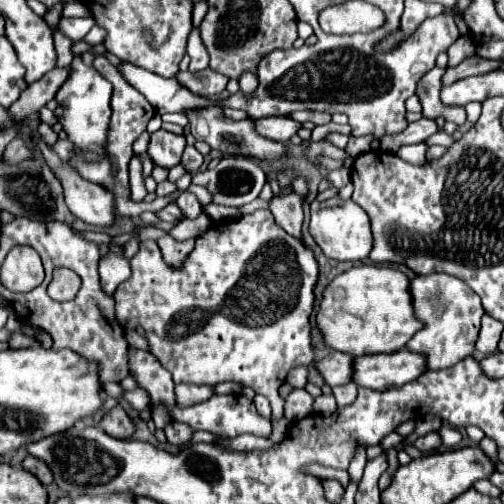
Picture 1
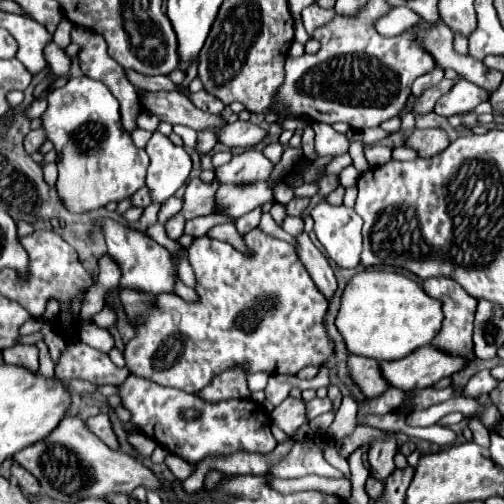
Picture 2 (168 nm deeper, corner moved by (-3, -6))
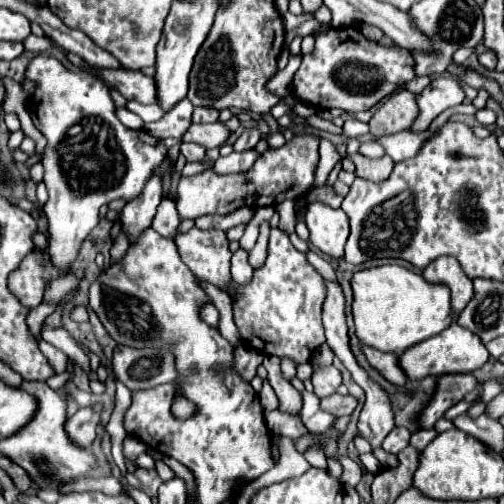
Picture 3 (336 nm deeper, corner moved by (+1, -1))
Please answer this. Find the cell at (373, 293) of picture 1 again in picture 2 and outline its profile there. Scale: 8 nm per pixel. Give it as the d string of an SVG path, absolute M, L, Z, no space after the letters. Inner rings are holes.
M360 271L346 283L336 327L352 355L394 361L428 345L440 331L442 319L442 303L428 297L416 281L400 273Z

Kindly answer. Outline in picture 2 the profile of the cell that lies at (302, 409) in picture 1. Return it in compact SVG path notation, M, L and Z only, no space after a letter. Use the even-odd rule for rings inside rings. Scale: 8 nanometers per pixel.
M314 397L312 401L306 403L306 419L312 421L314 417L318 417L318 415L322 415L322 413L328 413L330 409L332 409L332 403L330 403L328 397L326 397L326 399Z

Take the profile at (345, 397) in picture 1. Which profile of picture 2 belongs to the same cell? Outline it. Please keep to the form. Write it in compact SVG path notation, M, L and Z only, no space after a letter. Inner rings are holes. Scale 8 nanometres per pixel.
M344 396L342 399L340 409L336 413L336 419L334 423L330 425L330 433L336 437L336 439L342 439L342 437L348 437L350 433L354 433L358 414L358 403L353 396Z

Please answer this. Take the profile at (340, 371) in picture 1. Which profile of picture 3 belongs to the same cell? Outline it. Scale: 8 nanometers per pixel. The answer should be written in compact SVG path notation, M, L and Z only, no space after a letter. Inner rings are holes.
M362 346L368 362L392 384L396 386L404 386L408 382L404 370L400 370L400 364L398 364L398 354L384 354L372 346Z

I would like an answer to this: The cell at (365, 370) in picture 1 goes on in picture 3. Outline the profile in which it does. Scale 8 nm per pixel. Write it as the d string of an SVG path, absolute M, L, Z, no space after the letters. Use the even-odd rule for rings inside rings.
M454 322L436 338L430 338L428 342L420 342L420 346L412 346L412 350L406 350L400 356L400 366L408 374L408 380L420 380L426 376L466 372L466 370L450 370L450 368L482 368L488 362L488 358L490 354L482 344L482 340L476 338L476 334L472 334L470 330L464 330Z

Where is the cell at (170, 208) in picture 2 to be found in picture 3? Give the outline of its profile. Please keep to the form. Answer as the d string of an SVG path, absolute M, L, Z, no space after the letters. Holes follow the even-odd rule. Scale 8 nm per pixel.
M164 198L158 206L158 212L156 212L156 218L152 222L152 228L164 236L164 238L176 238L180 232L178 232L178 226L180 226L182 218L176 210L176 204L172 202L172 198Z

